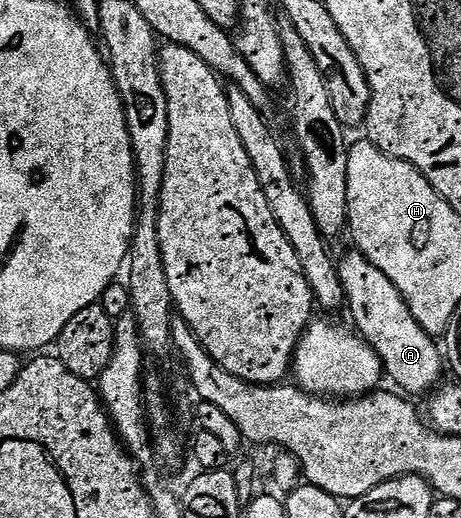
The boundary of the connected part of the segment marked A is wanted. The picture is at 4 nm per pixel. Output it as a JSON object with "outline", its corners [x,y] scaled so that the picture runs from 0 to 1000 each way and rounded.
{"outline":[[[766,481],[731,508],[746,579],[766,616],[764,629],[792,662],[824,689],[829,714],[876,761],[920,764],[941,753],[965,716],[959,676],[941,649],[924,643],[900,620],[879,575],[818,514],[805,510],[779,481]]]}

